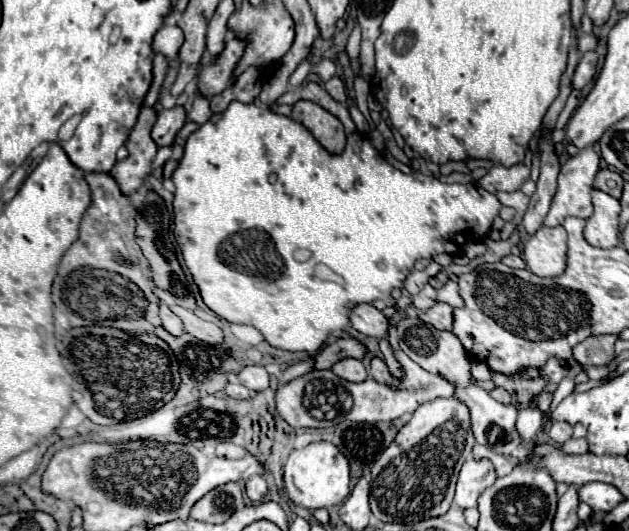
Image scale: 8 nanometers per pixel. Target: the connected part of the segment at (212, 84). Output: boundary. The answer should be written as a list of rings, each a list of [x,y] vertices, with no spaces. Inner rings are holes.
[[[233,37],[231,41],[227,41],[219,59],[215,63],[207,65],[199,77],[199,89],[203,91],[203,95],[213,97],[231,83],[235,67],[245,53],[245,47],[247,47],[247,41],[243,41],[243,39]]]

